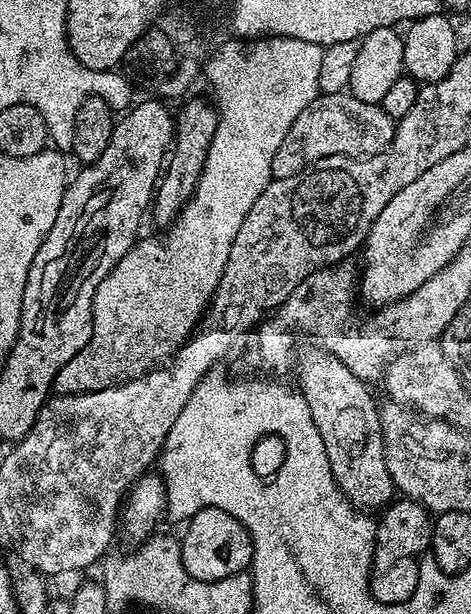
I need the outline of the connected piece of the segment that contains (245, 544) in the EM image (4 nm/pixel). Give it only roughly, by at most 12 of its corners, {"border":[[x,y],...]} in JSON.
{"border":[[203,508],[179,537],[191,579],[245,571],[252,539],[226,510]]}

